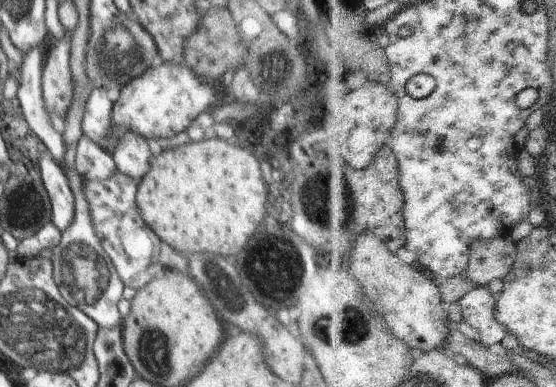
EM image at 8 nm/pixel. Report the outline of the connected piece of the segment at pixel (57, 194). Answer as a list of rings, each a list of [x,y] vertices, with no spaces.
[[[48,151],[40,154],[38,166],[52,206],[51,222],[63,233],[67,226],[70,226],[75,212],[75,198],[68,178],[58,162],[48,156]]]

